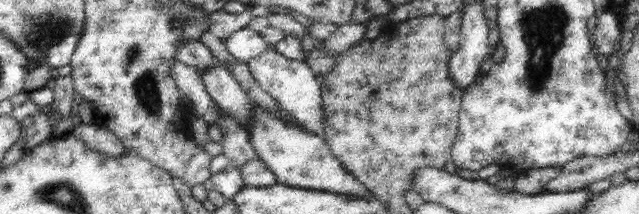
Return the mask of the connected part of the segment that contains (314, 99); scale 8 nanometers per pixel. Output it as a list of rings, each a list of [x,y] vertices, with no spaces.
[[[270,45],[261,56],[248,60],[248,70],[257,80],[264,91],[269,92],[275,101],[279,103],[281,109],[293,115],[295,121],[299,121],[301,126],[307,131],[315,134],[322,134],[324,122],[324,110],[322,101],[322,85],[317,82],[317,75],[313,73],[308,63],[300,60],[289,60]]]

